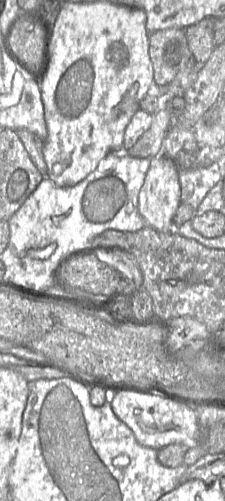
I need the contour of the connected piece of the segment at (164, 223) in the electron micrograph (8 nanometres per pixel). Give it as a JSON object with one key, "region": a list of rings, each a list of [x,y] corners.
{"region":[[[162,154],[151,158],[138,196],[138,210],[146,226],[162,232],[176,231],[173,218],[180,204],[181,186],[175,162]]]}

